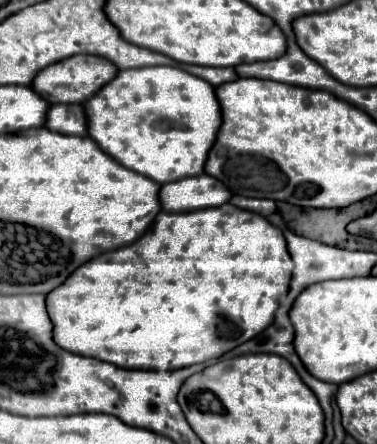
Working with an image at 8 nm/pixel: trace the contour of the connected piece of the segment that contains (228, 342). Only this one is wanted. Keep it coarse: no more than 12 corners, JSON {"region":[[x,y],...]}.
{"region":[[232,203],[162,211],[46,295],[62,349],[218,359],[272,325],[292,259]]}

